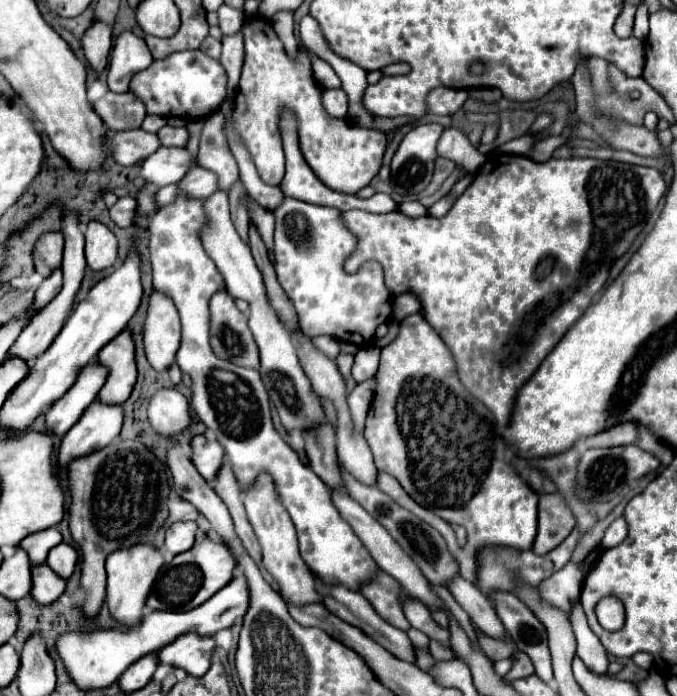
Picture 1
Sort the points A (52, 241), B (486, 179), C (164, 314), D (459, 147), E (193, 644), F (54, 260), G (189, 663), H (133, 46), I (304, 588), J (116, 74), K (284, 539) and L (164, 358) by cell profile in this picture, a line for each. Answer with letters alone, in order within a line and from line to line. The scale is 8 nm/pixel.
A F
B
C L
D
E G
H J
I K

